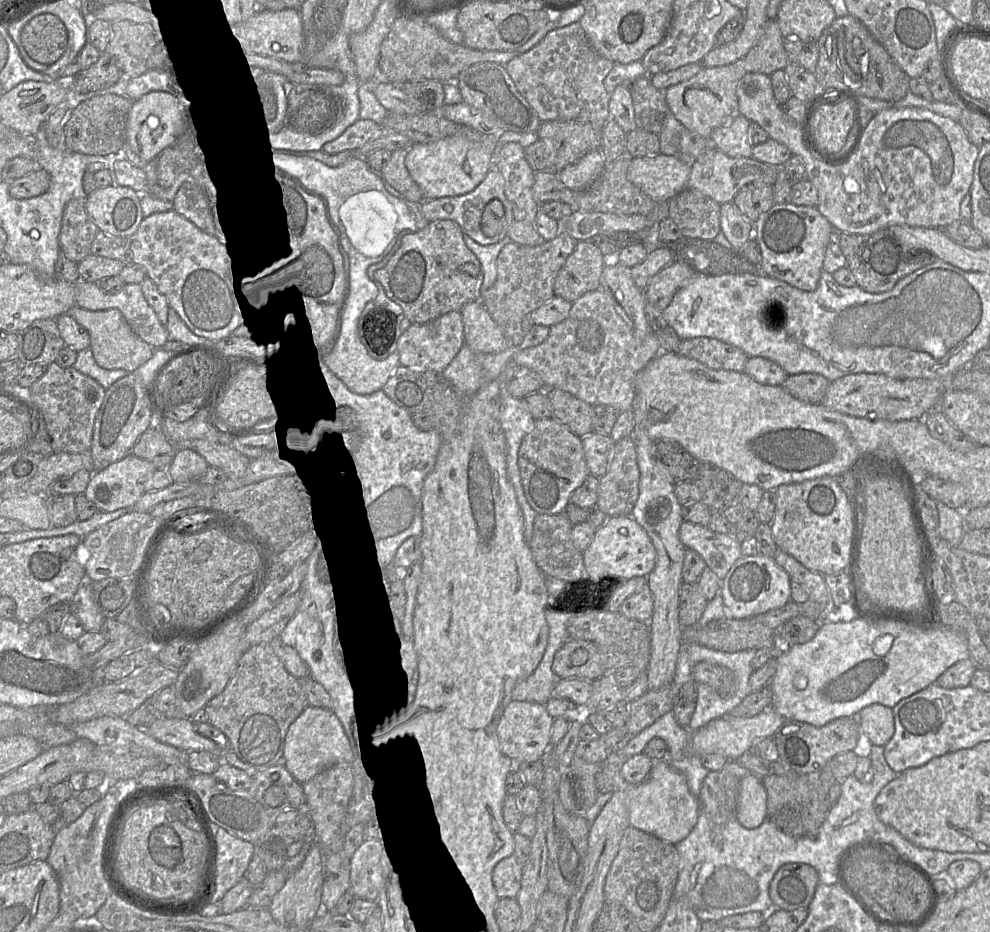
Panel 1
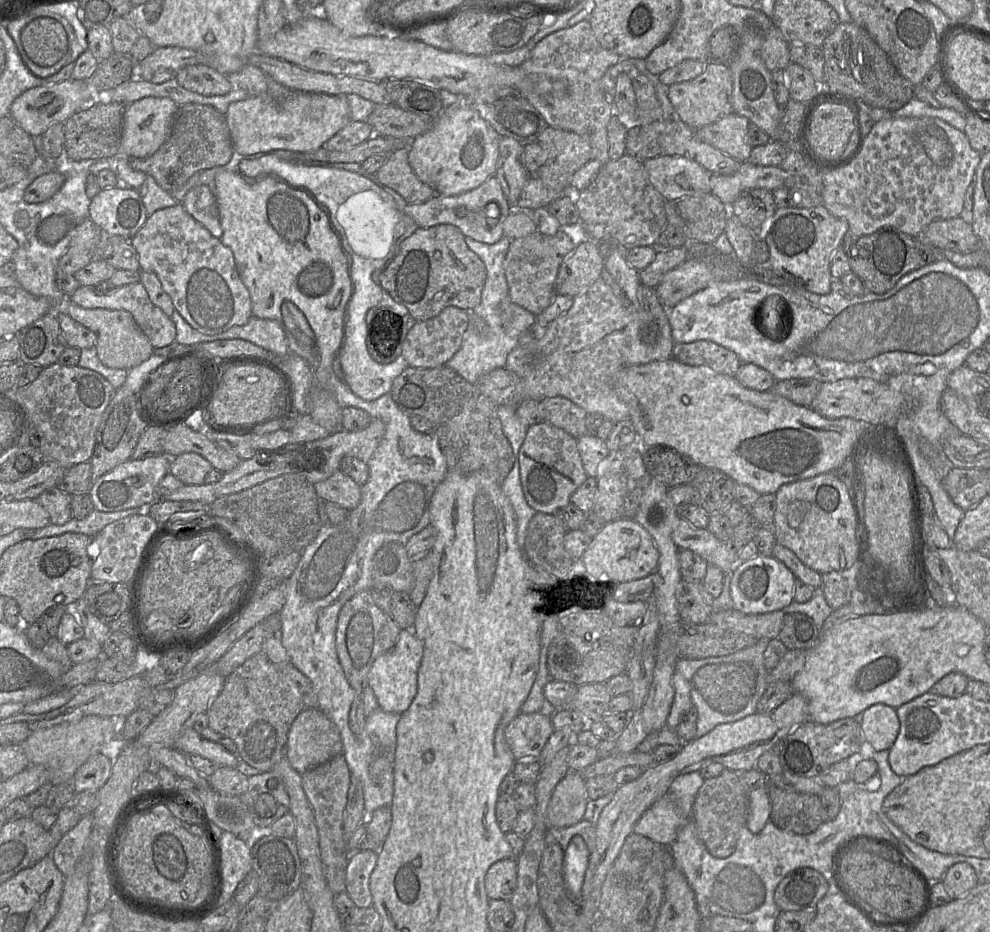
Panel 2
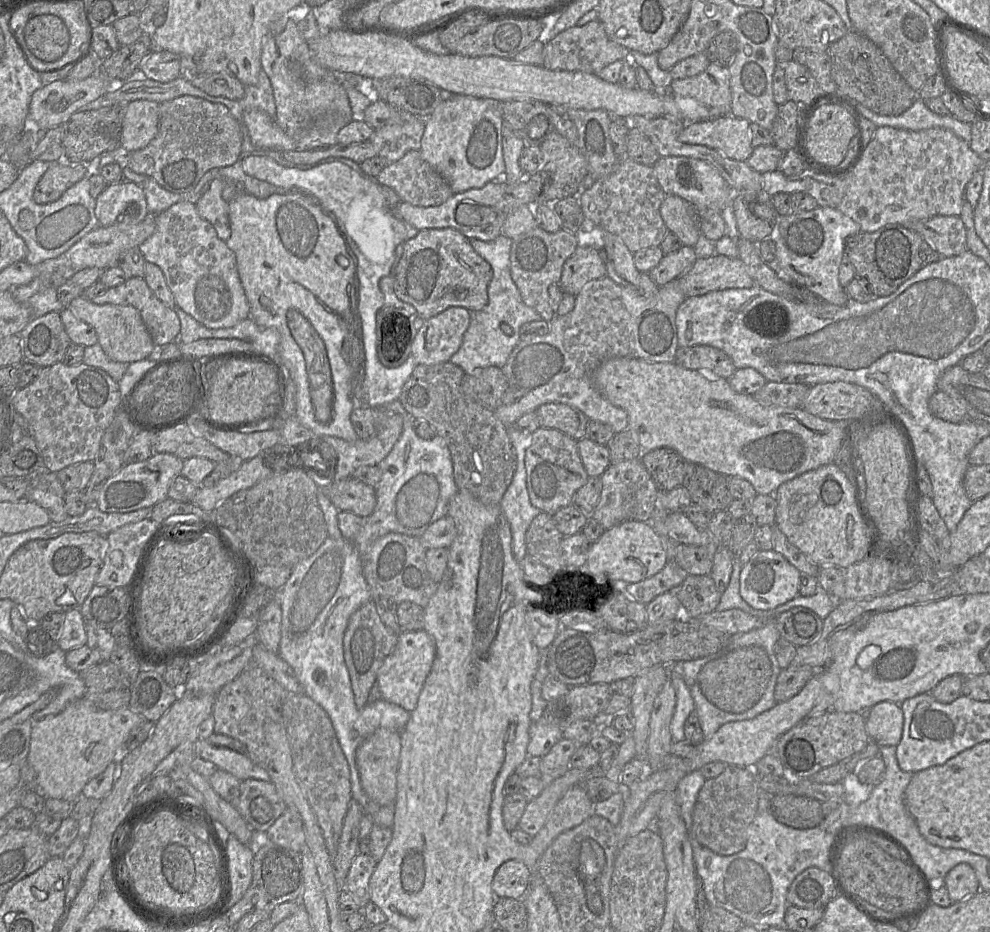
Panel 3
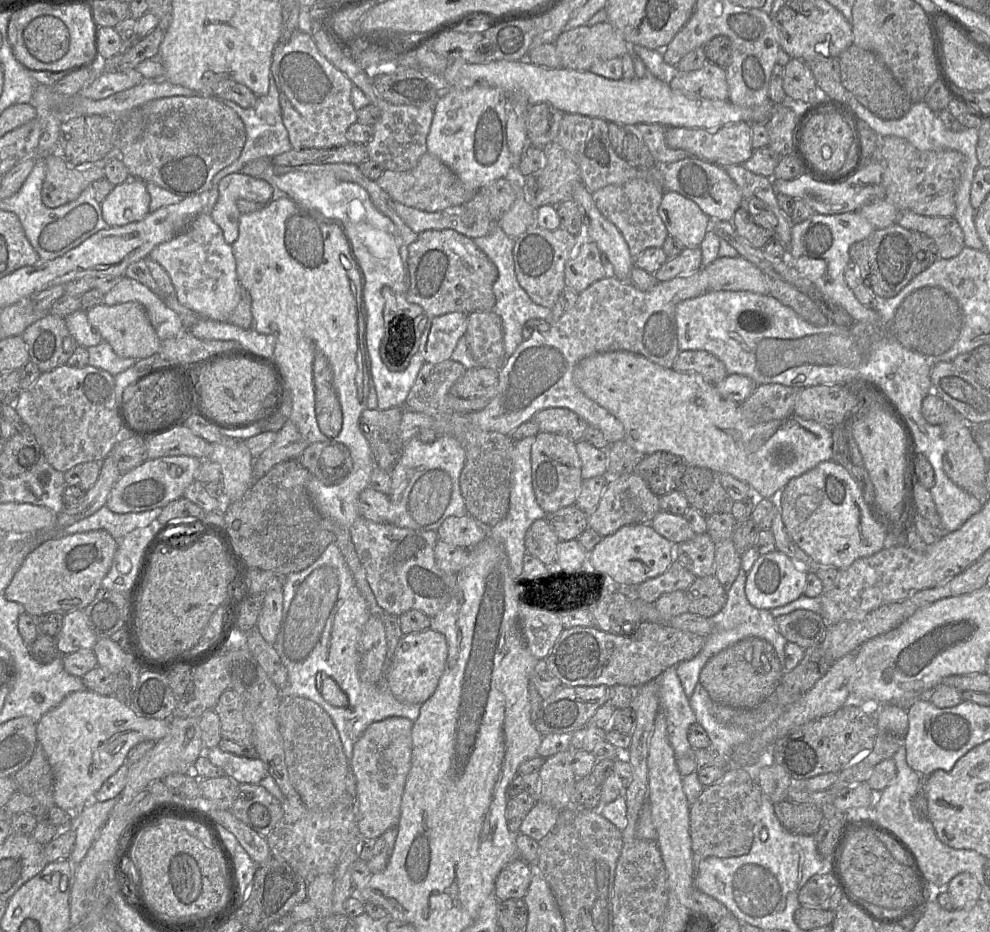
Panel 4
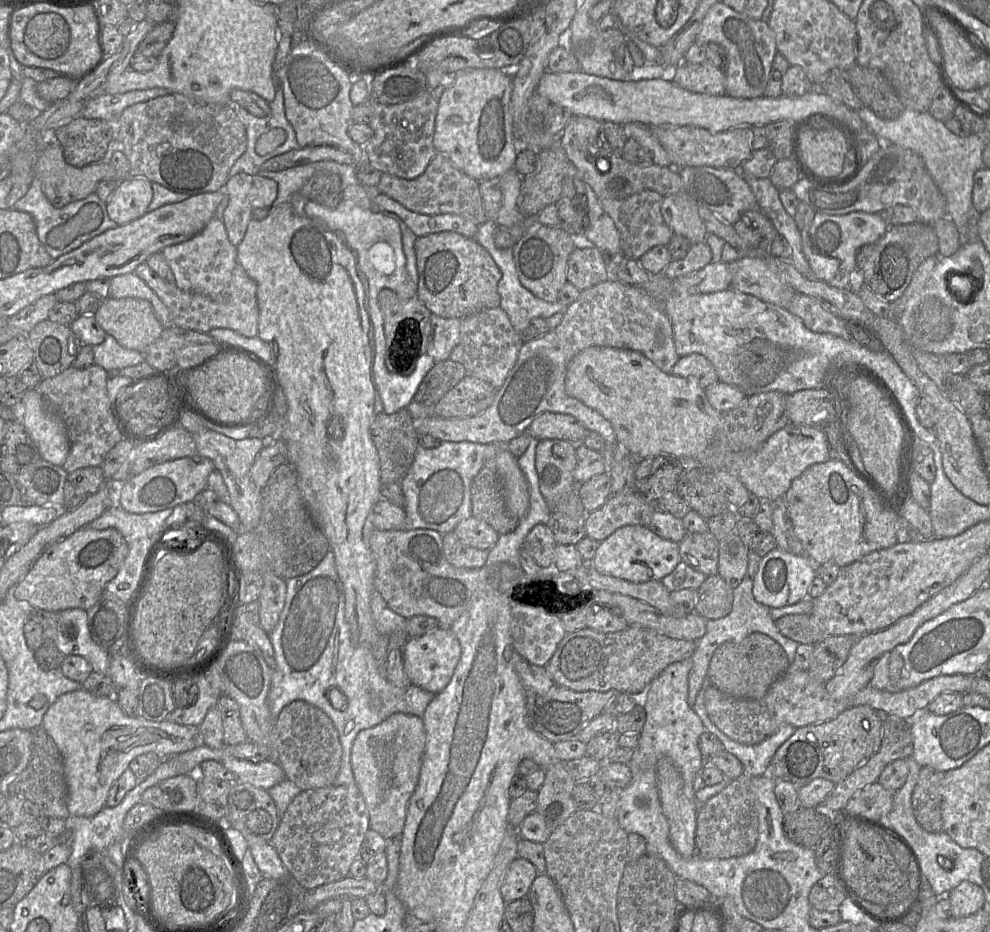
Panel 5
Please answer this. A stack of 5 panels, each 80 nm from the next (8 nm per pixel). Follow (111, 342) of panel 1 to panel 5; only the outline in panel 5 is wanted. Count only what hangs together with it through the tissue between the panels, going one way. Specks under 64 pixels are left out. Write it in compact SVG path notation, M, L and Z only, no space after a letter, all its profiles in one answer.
M106 298L93 316L121 346L143 354L164 330L151 303L139 298Z

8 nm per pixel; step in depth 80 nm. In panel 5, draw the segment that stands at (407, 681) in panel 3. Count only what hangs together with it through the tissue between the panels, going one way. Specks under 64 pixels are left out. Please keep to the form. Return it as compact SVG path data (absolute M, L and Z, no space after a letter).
M439 626L420 637L408 637L402 657L406 675L412 685L438 694L450 682L461 656L461 645L450 627Z

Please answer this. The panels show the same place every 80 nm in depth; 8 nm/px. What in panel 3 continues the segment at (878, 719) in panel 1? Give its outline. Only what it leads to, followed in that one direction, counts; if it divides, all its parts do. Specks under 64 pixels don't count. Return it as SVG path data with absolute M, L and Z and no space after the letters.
M882 701L866 713L866 731L870 741L881 746L897 746L901 741L904 715L899 704Z

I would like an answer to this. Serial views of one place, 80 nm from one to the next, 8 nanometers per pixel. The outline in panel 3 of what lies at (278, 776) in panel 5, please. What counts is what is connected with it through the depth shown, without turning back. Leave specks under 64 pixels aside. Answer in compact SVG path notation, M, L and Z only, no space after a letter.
M201 739L195 742L195 756L214 763L219 769L232 774L240 781L250 778L254 767L254 763L247 755L228 748L218 748Z

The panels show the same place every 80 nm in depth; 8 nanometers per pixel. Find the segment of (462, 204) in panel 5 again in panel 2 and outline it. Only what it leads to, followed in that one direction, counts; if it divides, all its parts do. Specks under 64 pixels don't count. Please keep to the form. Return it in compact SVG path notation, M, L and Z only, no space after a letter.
M409 148L391 152L375 174L383 187L396 191L408 204L418 204L437 195L436 191L416 176L408 162Z

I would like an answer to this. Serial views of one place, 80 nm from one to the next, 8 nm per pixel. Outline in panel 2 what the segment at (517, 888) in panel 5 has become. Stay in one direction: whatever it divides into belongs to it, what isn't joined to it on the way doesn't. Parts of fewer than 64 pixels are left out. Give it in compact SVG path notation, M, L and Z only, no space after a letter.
M506 858L492 864L485 876L485 889L490 900L509 901L517 886L516 858Z

